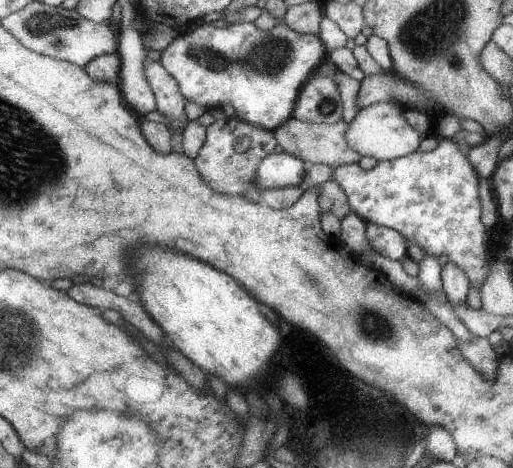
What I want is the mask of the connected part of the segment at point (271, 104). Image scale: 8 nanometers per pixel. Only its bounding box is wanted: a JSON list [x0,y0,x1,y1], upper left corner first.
[160,22,326,130]

